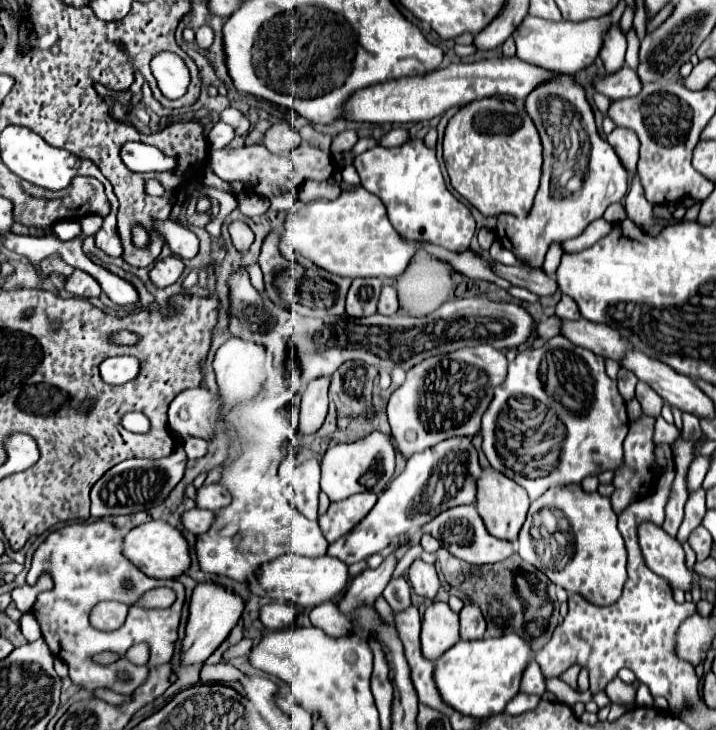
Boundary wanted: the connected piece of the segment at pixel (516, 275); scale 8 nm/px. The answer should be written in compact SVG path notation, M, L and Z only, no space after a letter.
M490 262L490 268L494 270L496 276L506 278L514 286L528 288L530 292L534 292L538 296L550 296L558 288L556 280L550 278L550 276L546 276L540 268L532 268L532 266L524 266L524 264L504 266L500 262Z

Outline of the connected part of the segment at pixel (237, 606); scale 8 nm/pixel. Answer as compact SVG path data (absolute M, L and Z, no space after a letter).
M200 582L190 600L190 616L186 624L186 638L182 642L182 662L184 664L196 664L206 662L208 656L214 654L214 650L228 638L232 628L238 624L244 612L244 598L236 594L234 590L218 584L218 582Z

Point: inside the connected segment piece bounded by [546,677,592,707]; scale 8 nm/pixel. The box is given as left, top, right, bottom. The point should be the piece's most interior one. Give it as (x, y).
(564, 693)

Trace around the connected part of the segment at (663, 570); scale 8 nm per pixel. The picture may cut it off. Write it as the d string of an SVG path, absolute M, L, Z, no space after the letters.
M648 522L638 528L638 538L646 566L668 580L672 590L690 592L694 586L694 574L686 566L682 544L668 536L662 528Z

